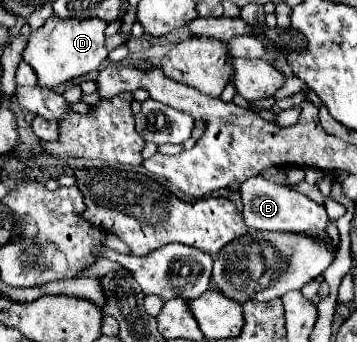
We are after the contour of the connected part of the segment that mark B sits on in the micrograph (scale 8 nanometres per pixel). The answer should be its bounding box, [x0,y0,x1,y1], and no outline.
[239,177,327,233]

